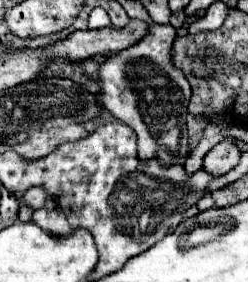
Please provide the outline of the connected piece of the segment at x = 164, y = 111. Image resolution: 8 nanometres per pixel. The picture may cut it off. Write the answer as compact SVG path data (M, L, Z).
M152 23L150 31L136 45L112 53L98 69L98 83L102 87L100 103L136 131L140 159L158 159L162 163L180 159L184 163L190 151L186 131L190 83L182 69L172 63L174 39L176 29L172 25Z

